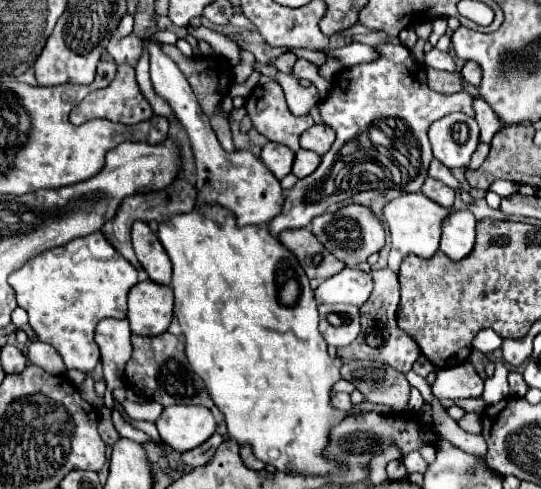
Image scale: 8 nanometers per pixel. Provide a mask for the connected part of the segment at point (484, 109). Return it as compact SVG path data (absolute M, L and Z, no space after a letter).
M474 96L472 106L474 106L474 118L476 118L478 126L480 126L480 142L490 144L492 136L498 132L498 118L494 116L492 108L484 100L480 100L476 96Z

